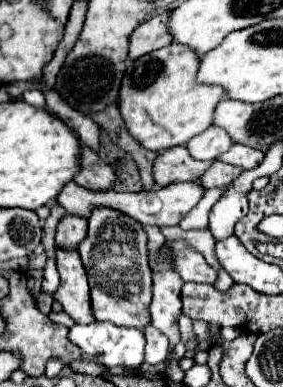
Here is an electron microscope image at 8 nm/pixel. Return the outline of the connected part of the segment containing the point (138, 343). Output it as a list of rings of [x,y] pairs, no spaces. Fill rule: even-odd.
[[[94,321],[90,325],[74,325],[68,337],[88,357],[106,367],[138,367],[144,361],[146,339],[144,333],[134,327]]]

